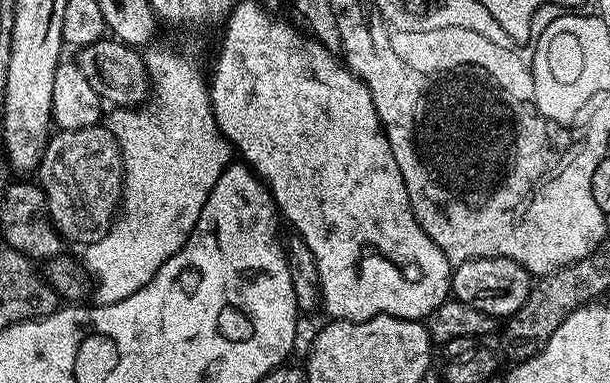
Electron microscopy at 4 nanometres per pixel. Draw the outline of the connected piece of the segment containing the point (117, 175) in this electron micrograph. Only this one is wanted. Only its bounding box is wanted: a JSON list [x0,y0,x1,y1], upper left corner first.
[37,124,123,248]

